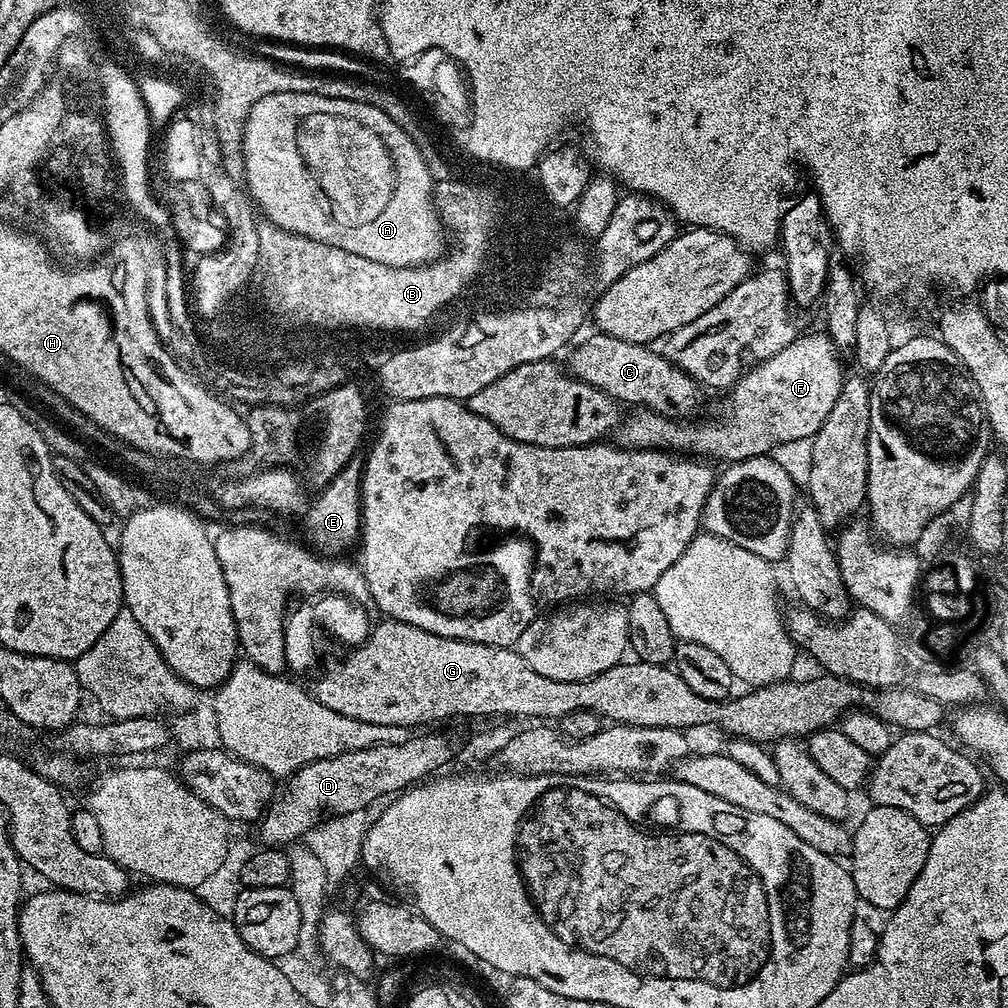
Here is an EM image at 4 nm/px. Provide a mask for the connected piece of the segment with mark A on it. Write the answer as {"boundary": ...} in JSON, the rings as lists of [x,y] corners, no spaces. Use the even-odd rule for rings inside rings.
{"boundary":[[[275,92],[266,94],[266,98],[258,98],[252,104],[248,119],[244,121],[244,175],[243,187],[253,205],[264,211],[263,219],[294,235],[314,239],[320,243],[338,247],[339,250],[350,251],[360,258],[368,258],[372,262],[385,263],[392,267],[418,267],[441,259],[444,248],[446,229],[440,213],[433,200],[434,172],[429,168],[427,160],[419,152],[418,146],[411,140],[411,134],[402,130],[390,114],[382,114],[378,106],[370,106],[366,102],[354,102],[346,98],[326,98],[313,92]]]}

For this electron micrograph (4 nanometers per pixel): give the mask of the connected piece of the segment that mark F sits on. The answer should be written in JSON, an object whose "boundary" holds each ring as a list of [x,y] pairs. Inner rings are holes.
{"boundary":[[[820,332],[797,335],[796,340],[790,342],[790,346],[782,346],[778,354],[766,358],[761,364],[751,365],[732,385],[732,401],[717,414],[716,420],[684,424],[688,422],[641,408],[633,411],[633,416],[623,417],[614,432],[615,443],[622,448],[691,450],[700,456],[708,454],[723,462],[735,462],[765,455],[780,443],[812,439],[822,422],[826,422],[826,414],[834,410],[834,402],[838,402],[838,394],[846,379],[846,371],[840,365],[841,353],[831,337]]]}

